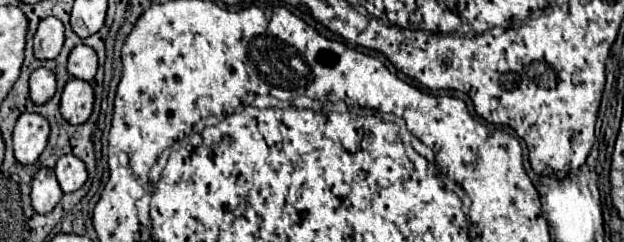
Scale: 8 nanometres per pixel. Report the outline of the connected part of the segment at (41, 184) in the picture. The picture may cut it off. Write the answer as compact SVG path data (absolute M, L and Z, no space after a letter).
M39 169L31 185L31 205L35 213L51 213L63 193L53 169Z

